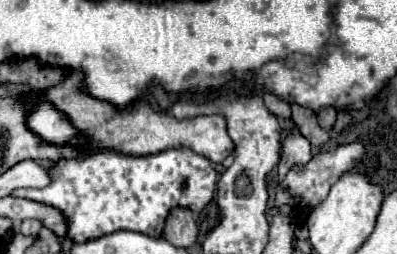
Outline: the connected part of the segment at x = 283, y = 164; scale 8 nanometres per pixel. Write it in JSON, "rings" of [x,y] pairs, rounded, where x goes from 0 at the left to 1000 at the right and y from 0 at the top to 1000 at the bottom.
{"rings":[[[738,508],[738,524],[713,555],[713,610],[698,650],[703,713],[713,713],[713,697],[723,697],[723,681],[733,673],[733,650],[773,650],[778,626],[783,626],[778,555],[768,539],[758,539],[753,516]]]}

